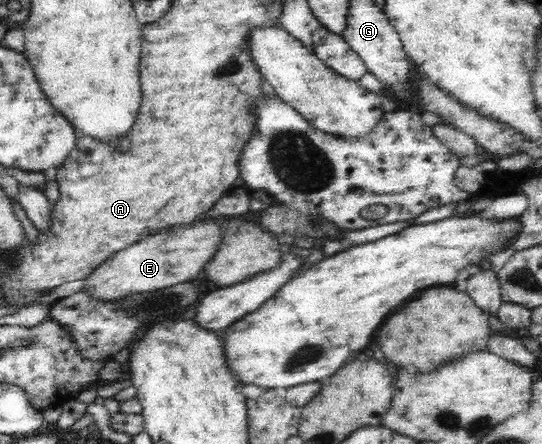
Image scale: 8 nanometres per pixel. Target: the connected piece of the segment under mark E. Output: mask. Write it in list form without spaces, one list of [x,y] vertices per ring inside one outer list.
[[[216,219],[194,221],[187,226],[177,226],[167,231],[153,234],[112,254],[107,260],[98,264],[83,280],[82,292],[101,302],[117,302],[129,298],[133,294],[143,294],[161,290],[169,286],[198,280],[202,276],[205,263],[211,258],[220,241],[221,227]]]

